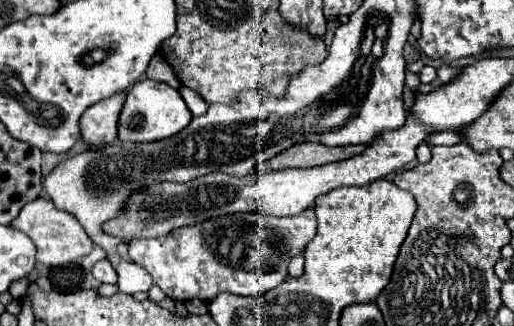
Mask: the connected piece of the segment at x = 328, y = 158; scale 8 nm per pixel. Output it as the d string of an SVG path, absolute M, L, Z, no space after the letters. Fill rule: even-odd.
M298 143L274 159L260 163L256 167L258 173L288 169L288 167L316 167L326 163L336 163L342 159L350 159L362 153L362 145L346 145L346 147L326 147L322 143Z

